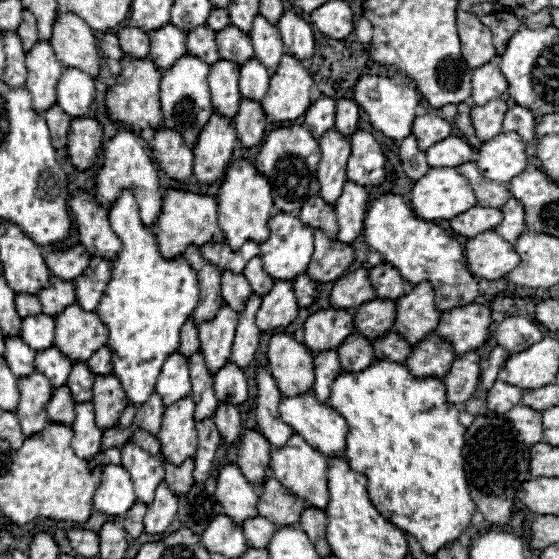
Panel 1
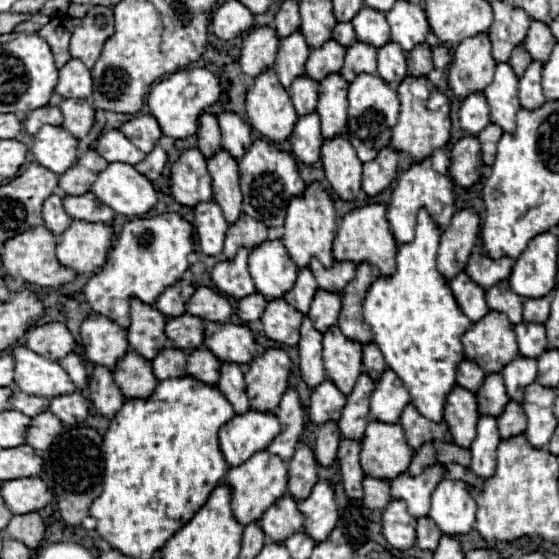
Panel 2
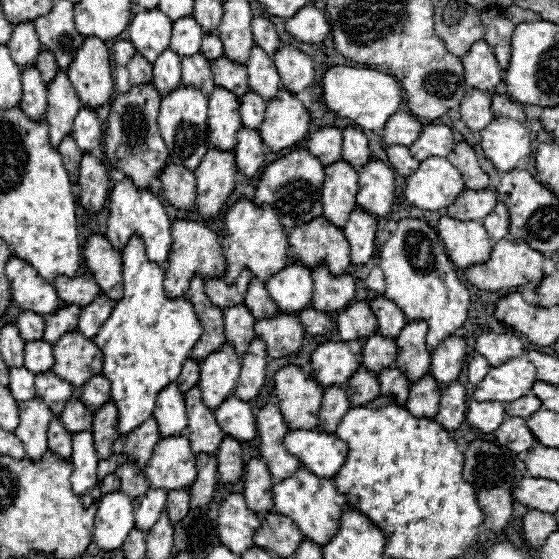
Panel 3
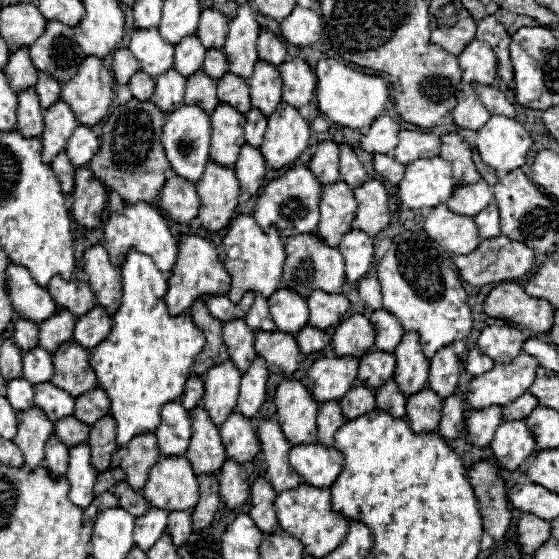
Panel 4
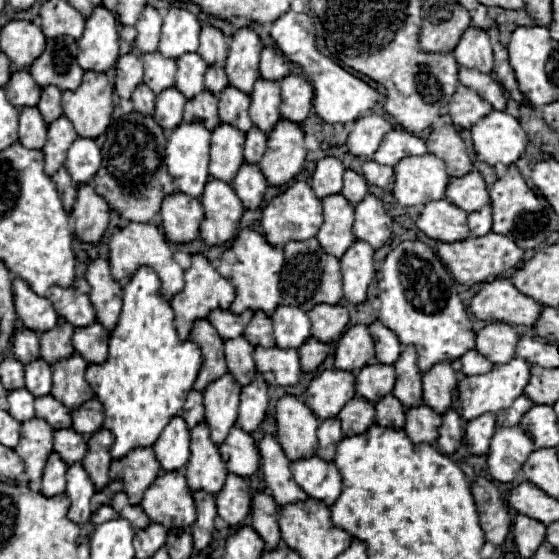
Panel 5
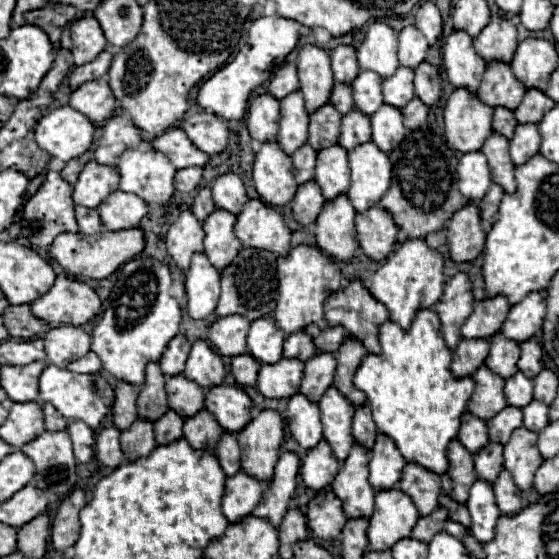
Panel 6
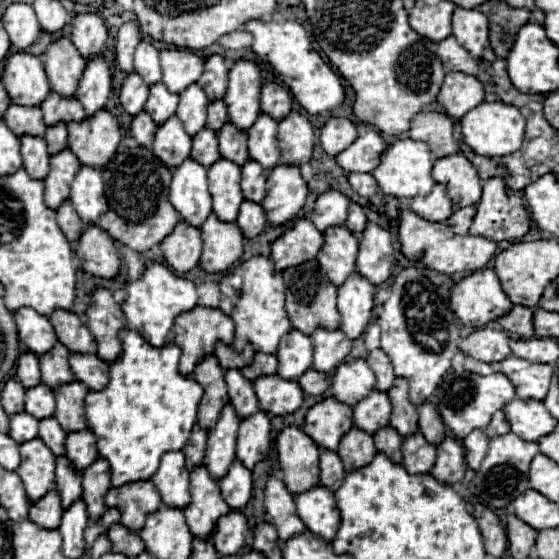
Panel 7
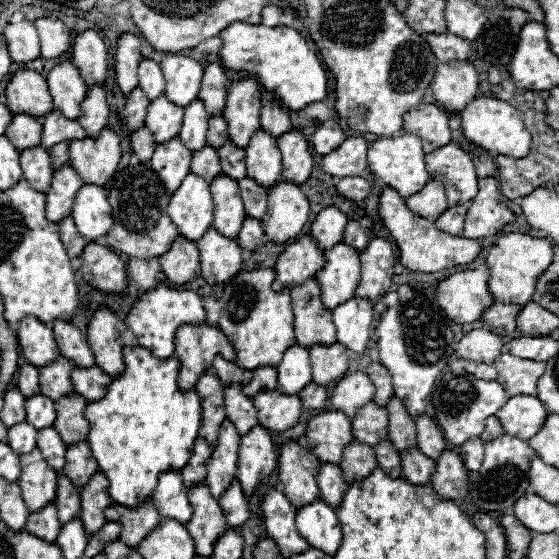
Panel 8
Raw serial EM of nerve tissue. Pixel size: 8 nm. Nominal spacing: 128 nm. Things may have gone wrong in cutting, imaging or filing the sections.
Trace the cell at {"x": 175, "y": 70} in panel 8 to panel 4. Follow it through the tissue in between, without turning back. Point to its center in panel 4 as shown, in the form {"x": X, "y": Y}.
{"x": 181, "y": 16}

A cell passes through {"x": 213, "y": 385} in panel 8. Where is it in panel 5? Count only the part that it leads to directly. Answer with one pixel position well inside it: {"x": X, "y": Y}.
{"x": 214, "y": 365}

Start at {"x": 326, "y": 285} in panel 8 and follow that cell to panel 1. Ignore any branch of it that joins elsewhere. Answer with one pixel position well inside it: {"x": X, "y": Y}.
{"x": 335, "y": 149}

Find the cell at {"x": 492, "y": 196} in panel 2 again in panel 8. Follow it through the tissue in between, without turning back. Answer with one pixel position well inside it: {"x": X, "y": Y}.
{"x": 14, "y": 249}

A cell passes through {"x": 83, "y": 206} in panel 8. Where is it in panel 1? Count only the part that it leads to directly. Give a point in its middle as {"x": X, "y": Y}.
{"x": 75, "y": 96}

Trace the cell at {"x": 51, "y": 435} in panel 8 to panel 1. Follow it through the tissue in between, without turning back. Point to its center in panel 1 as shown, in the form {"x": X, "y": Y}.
{"x": 57, "y": 369}

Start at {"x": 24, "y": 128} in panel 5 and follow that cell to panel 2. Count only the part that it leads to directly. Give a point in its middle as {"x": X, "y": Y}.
{"x": 529, "y": 86}

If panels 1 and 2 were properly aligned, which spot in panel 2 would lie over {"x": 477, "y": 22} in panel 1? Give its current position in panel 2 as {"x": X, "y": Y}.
{"x": 81, "y": 28}

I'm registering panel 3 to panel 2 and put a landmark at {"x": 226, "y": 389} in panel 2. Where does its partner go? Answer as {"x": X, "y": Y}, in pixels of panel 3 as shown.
{"x": 342, "y": 396}

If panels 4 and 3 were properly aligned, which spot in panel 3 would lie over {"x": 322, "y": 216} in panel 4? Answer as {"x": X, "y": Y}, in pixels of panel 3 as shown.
{"x": 328, "y": 212}

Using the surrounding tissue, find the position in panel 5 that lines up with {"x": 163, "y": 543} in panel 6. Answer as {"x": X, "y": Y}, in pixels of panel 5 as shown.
{"x": 395, "y": 543}

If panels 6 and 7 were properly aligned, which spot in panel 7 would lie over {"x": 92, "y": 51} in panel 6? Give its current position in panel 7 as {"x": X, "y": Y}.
{"x": 466, "y": 51}

